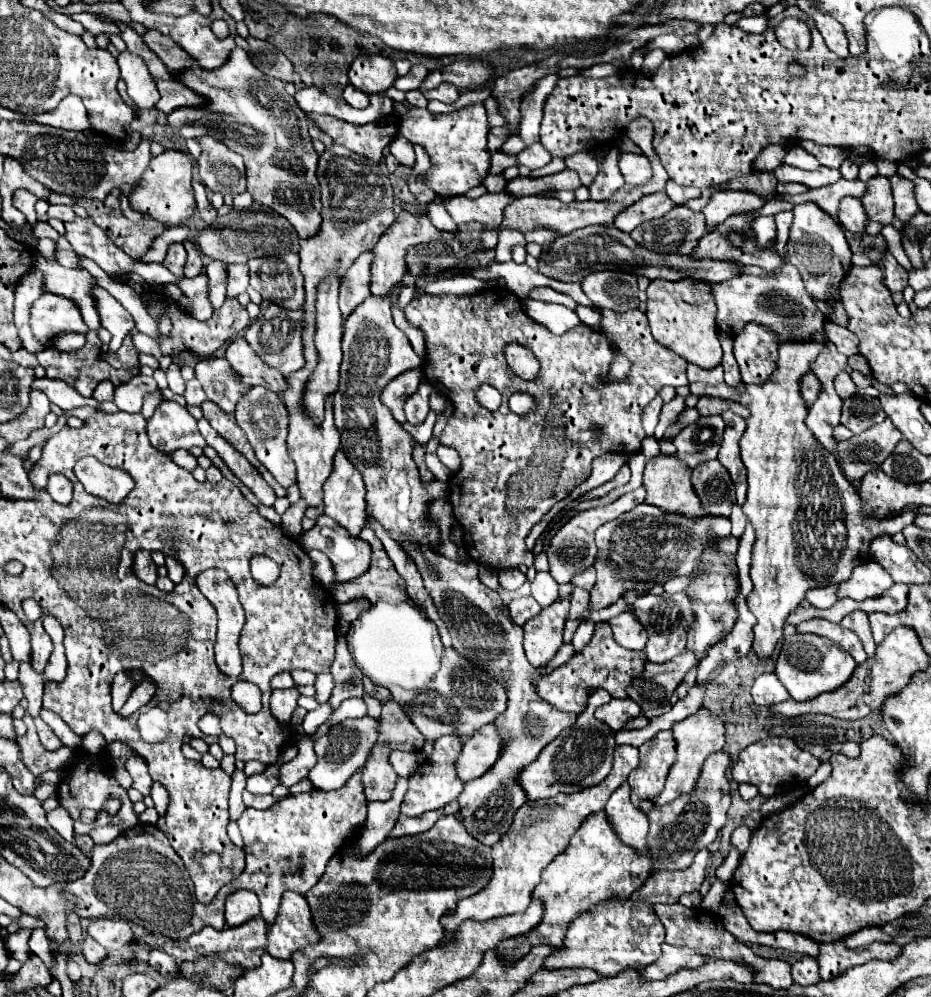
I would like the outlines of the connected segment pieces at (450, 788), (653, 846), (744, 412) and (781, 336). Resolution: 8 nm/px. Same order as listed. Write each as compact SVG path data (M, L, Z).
M444 735L444 737L436 739L434 753L410 777L410 787L408 787L406 795L404 795L402 809L400 809L404 815L422 815L422 811L440 809L440 807L444 807L446 803L454 801L460 795L460 791L464 787L464 783L460 781L460 777L456 775L456 759L458 759L460 751L462 751L460 737L456 737L456 735Z
M716 751L712 753L696 781L696 787L690 795L682 795L680 799L674 799L668 805L656 807L652 801L642 801L640 811L648 817L650 831L648 831L648 853L638 853L630 845L626 845L614 831L614 827L608 823L606 813L592 813L580 829L572 835L570 845L566 851L562 851L544 871L542 881L534 889L534 897L544 901L544 919L540 925L530 931L528 935L512 937L500 943L498 953L504 961L516 961L524 957L530 947L536 945L552 945L560 947L566 935L566 927L570 921L588 911L592 905L610 899L630 897L646 879L648 875L668 869L668 871L682 871L688 869L694 861L694 855L708 847L718 831L724 827L726 811L730 807L730 783L726 779L726 769L730 767L730 753L728 751Z
M700 397L696 409L698 409L700 415L718 415L718 413L730 409L730 411L734 411L736 415L740 415L740 417L744 417L744 419L748 417L748 409L746 409L744 405L738 405L738 403L734 403L734 401L714 399L714 397Z
M784 263L772 273L772 277L766 279L754 275L738 275L728 283L712 285L712 295L716 303L716 323L720 331L726 331L732 337L738 335L748 323L772 329L780 343L808 341L814 333L824 335L824 315L806 293L802 277L792 263Z

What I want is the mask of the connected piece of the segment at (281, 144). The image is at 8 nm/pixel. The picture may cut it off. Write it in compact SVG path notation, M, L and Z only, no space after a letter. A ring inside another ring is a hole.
M236 47L228 63L216 71L196 67L196 71L184 71L184 75L178 77L184 79L192 91L204 95L208 107L182 107L172 111L172 115L168 115L168 129L184 139L196 139L200 135L216 135L222 139L228 149L244 157L248 193L252 199L286 217L300 239L318 235L322 223L320 185L316 177L318 153L312 147L306 115L294 97L286 93L284 83L256 69L250 55L240 47Z

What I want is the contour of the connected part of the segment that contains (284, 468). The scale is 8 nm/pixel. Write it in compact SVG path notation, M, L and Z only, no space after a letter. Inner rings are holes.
M252 387L252 391L248 395L244 395L244 399L240 399L240 407L236 407L236 421L238 421L240 429L246 433L256 459L274 475L274 479L282 487L290 487L292 483L296 483L296 467L294 467L290 455L286 453L288 411L286 411L282 399L264 387Z

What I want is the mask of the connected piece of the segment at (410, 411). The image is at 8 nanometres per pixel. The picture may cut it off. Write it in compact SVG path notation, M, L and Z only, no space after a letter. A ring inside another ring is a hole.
M422 381L418 387L418 393L412 395L412 399L408 399L408 403L404 405L404 415L410 425L420 425L426 419L426 415L430 411L430 407L428 407L430 393L432 393L432 385Z

